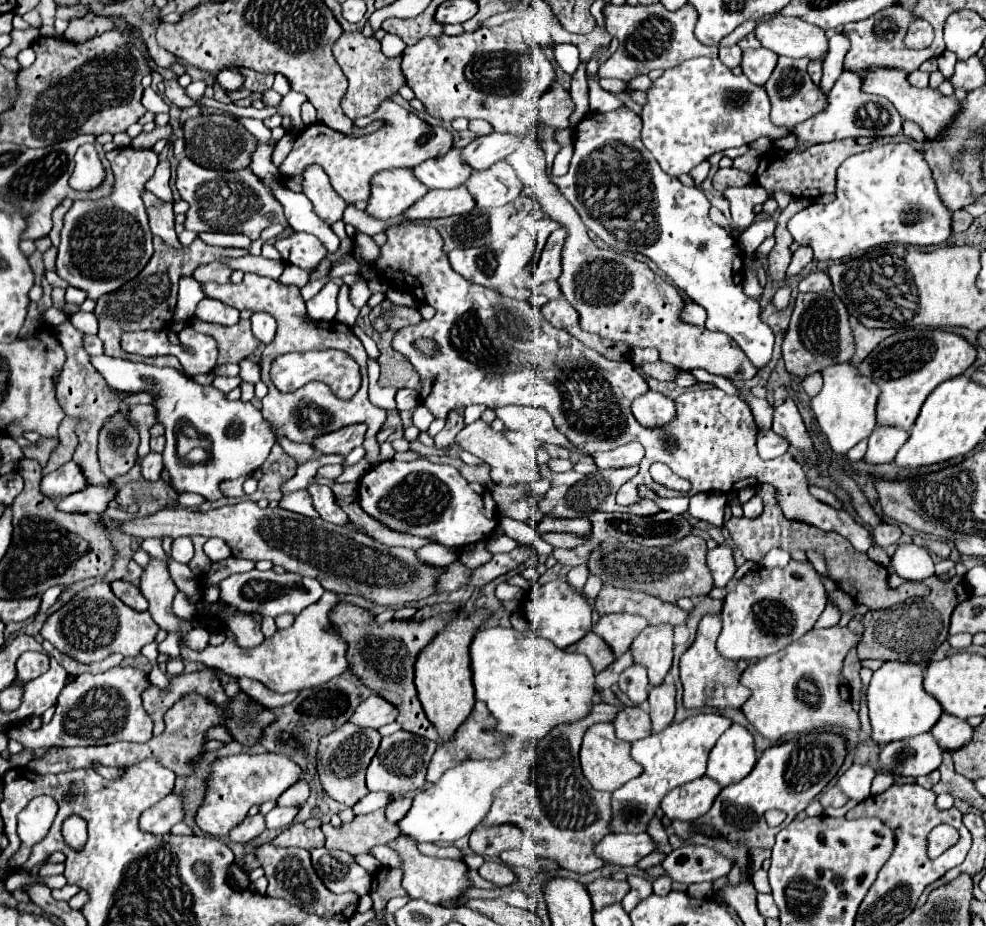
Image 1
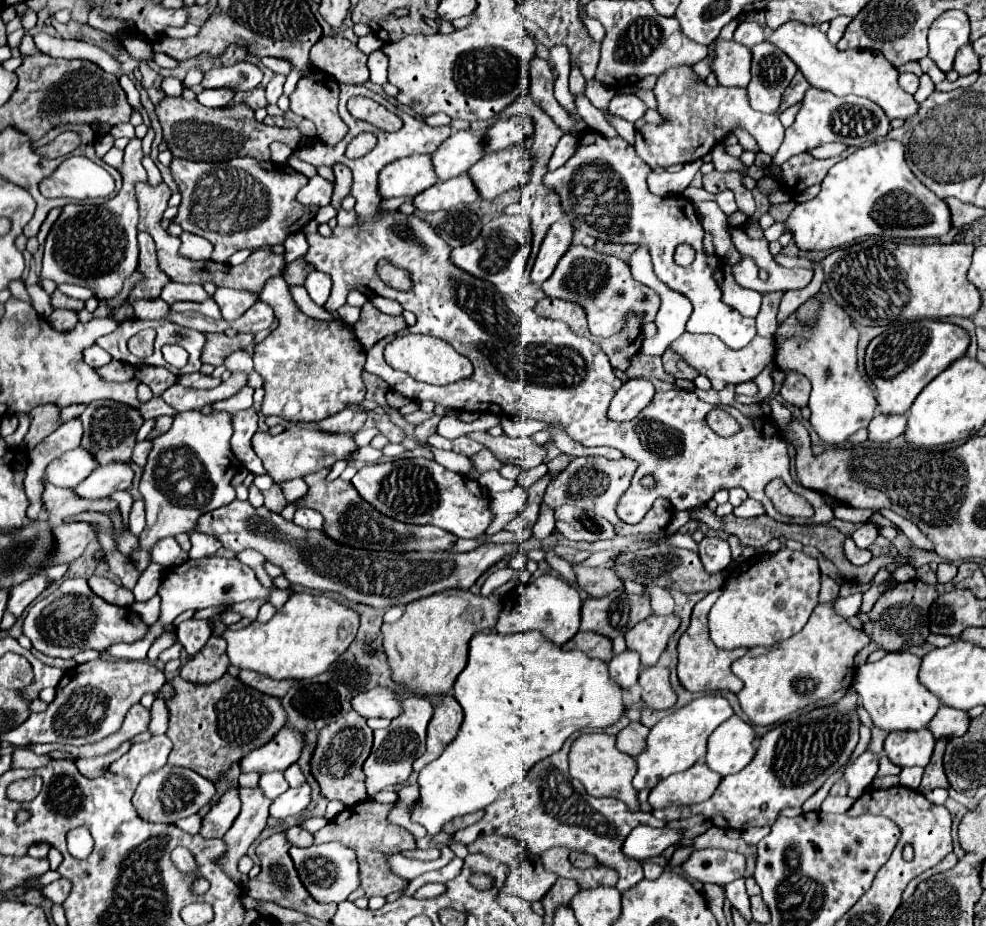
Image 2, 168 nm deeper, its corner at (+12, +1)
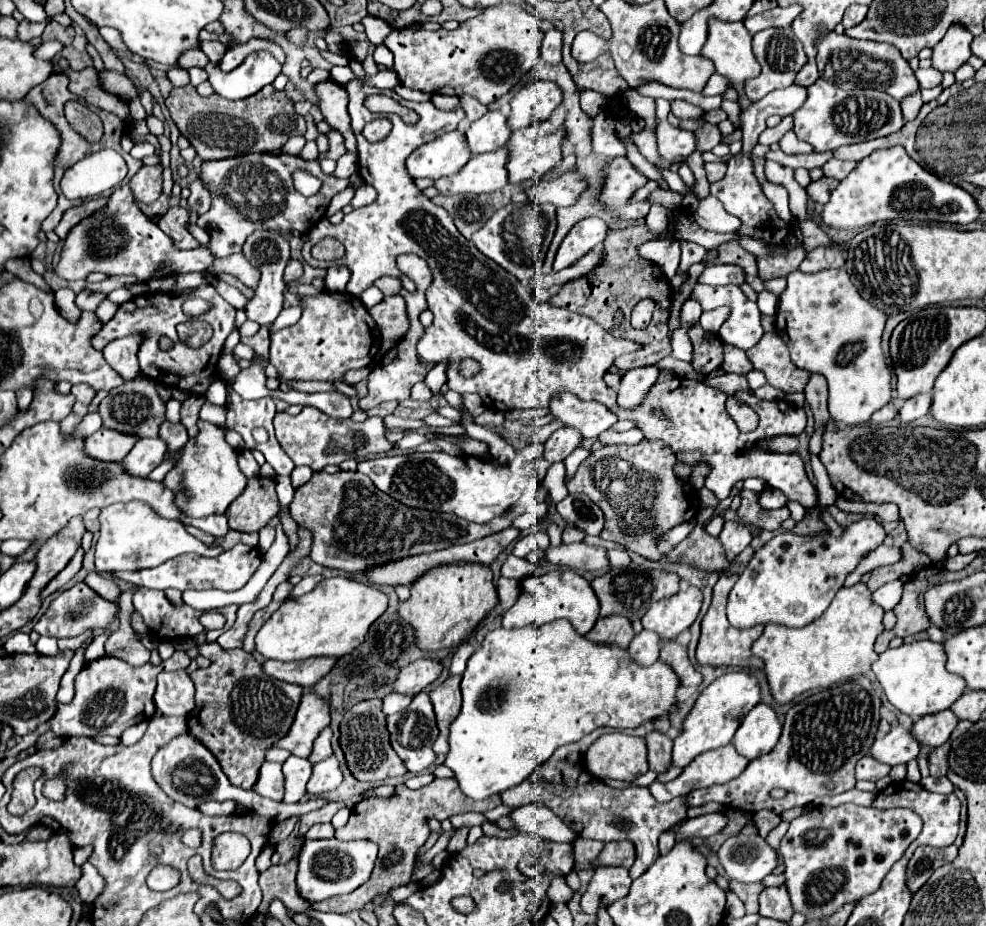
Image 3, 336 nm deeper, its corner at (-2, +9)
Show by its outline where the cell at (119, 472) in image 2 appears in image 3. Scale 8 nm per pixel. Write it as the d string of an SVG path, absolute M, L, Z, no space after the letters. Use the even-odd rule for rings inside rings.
M146 437L140 439L134 449L124 457L122 467L136 477L148 477L148 473L164 461L168 453L168 445L160 441L160 437Z

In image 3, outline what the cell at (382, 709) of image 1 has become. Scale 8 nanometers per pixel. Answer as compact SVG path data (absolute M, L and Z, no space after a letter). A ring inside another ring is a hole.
M418 659L402 667L398 679L394 681L394 691L402 695L416 695L434 683L442 673L440 659Z

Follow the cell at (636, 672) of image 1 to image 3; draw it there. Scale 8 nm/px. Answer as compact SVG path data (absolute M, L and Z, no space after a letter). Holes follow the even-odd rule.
M642 629L632 639L632 643L628 647L628 653L632 655L632 659L636 663L640 663L640 665L652 665L660 657L660 647L662 647L662 639L658 639L658 633Z

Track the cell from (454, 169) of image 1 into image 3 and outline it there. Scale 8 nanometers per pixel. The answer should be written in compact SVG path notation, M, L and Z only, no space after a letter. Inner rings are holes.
M488 111L484 117L474 121L464 135L470 151L476 155L504 147L510 139L510 133L512 129L502 111Z

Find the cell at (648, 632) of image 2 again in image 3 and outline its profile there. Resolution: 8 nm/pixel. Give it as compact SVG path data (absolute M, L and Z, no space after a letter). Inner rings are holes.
M698 587L682 589L676 595L650 605L642 617L642 625L644 629L656 631L664 641L674 639L696 621L700 605L702 591Z

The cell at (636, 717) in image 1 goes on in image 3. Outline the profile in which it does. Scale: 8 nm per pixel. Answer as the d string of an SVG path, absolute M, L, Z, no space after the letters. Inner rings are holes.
M652 731L650 735L646 735L646 743L648 743L648 765L650 765L650 769L654 769L658 775L666 773L670 769L672 741L666 735Z

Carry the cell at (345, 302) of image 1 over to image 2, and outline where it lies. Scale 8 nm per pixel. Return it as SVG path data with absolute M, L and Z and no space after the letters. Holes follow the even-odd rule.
M340 85L340 95L344 95L344 123L350 129L348 135L334 147L318 139L290 153L290 157L306 161L314 167L334 167L336 163L348 165L354 175L350 195L356 199L356 211L360 221L364 223L360 227L336 226L332 231L332 237L322 237L320 233L308 235L310 249L304 255L308 263L312 263L318 271L328 273L332 279L332 291L326 301L328 311L338 311L346 303L346 295L356 285L374 287L376 295L396 299L404 309L410 309L418 317L416 325L407 327L404 335L424 333L438 337L450 343L460 355L468 357L474 365L472 377L450 385L428 385L412 379L408 373L396 373L392 367L386 367L384 347L397 336L402 336L402 333L398 332L380 339L374 345L374 353L366 353L366 371L382 377L390 385L390 389L402 393L404 397L416 403L434 401L456 411L530 417L562 427L566 435L570 435L574 441L586 447L606 445L620 449L624 457L634 459L638 463L630 489L624 491L616 505L616 515L626 523L638 523L658 497L668 499L674 509L690 509L710 501L718 489L732 487L742 487L752 499L764 505L768 517L780 523L816 525L834 519L832 507L828 507L816 491L794 483L790 475L790 457L786 451L786 441L776 433L776 427L768 419L766 425L756 421L752 423L738 409L722 405L722 409L728 411L740 423L740 431L734 437L720 437L706 425L706 413L712 411L714 405L704 403L696 397L696 393L684 389L656 393L652 405L648 405L640 413L640 417L631 421L608 419L606 409L616 391L620 389L622 381L614 373L608 373L610 361L600 349L600 345L588 341L586 337L574 335L562 321L548 321L536 315L534 309L518 307L518 303L504 299L492 283L476 279L456 269L450 263L450 247L434 233L434 229L426 221L418 219L416 215L402 215L396 211L388 217L378 217L378 171L384 165L408 155L434 153L438 145L450 135L450 127L430 127L424 121L396 109L392 103L372 93L364 85ZM356 95L380 101L388 111L396 113L404 121L402 129L396 133L386 133L352 117L346 109L346 103ZM364 131L372 133L378 139L376 147L360 159L346 159L344 149L348 141L352 141L356 135ZM380 259L390 261L398 269L406 269L410 273L412 289L398 291L388 287L376 273L376 265ZM646 473L652 473L658 479L660 487L642 489L640 477ZM776 477L780 477L790 491L802 495L814 507L812 519L784 517L772 507L772 503L764 495L764 487L768 481Z

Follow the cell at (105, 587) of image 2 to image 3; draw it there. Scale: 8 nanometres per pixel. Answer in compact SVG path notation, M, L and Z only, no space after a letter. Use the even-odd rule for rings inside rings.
M94 571L94 573L88 573L86 579L84 579L84 583L86 583L90 589L94 589L98 595L102 595L102 599L106 599L106 601L116 601L116 597L120 595L114 579L104 577L104 575L96 573L96 571Z

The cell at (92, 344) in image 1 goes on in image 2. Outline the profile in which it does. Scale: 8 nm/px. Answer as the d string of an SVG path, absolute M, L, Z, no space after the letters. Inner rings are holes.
M92 345L92 347L84 349L84 361L86 361L90 367L100 367L100 365L104 365L104 363L110 363L112 357L110 357L106 351L102 351L98 345Z

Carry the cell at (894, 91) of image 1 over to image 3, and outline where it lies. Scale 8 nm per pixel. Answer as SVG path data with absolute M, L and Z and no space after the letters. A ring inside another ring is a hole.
M832 31L830 35L822 37L822 41L818 41L816 61L820 77L838 85L840 89L878 89L892 95L898 101L920 89L908 61L890 43L858 41L846 35L836 35Z

